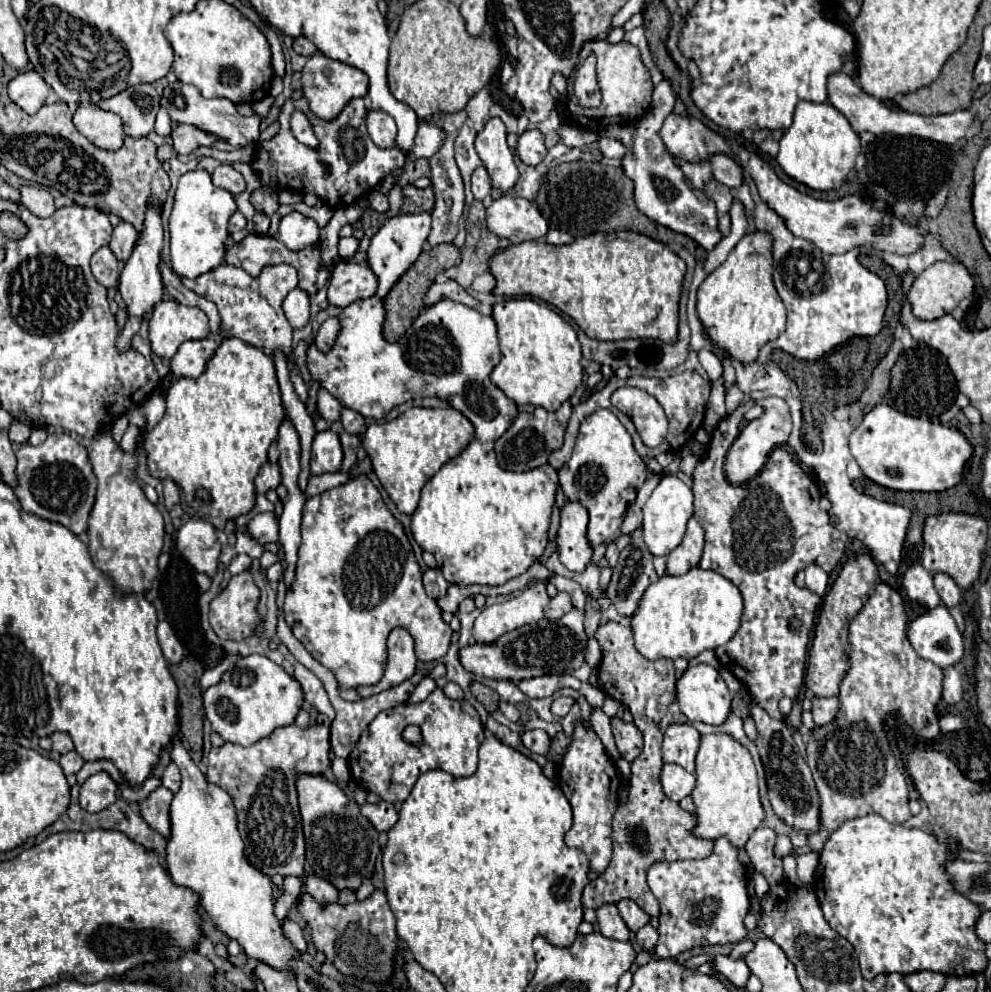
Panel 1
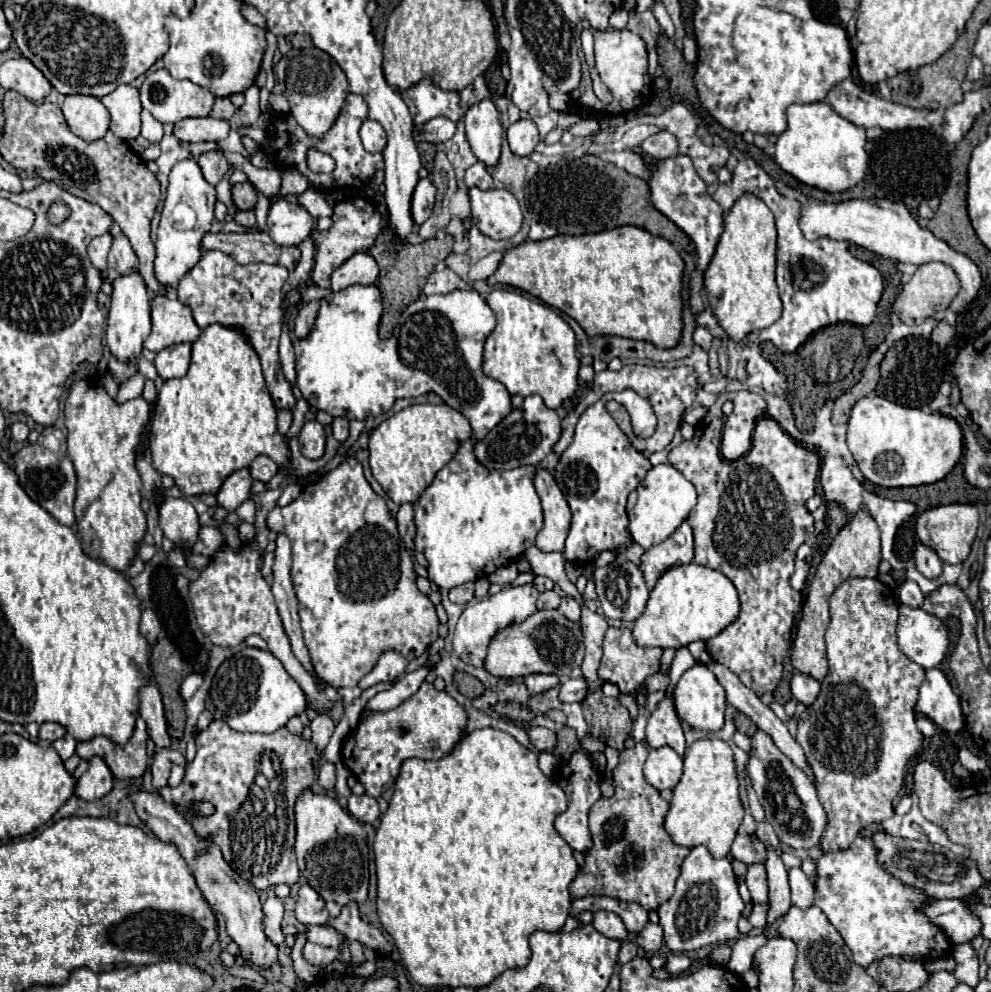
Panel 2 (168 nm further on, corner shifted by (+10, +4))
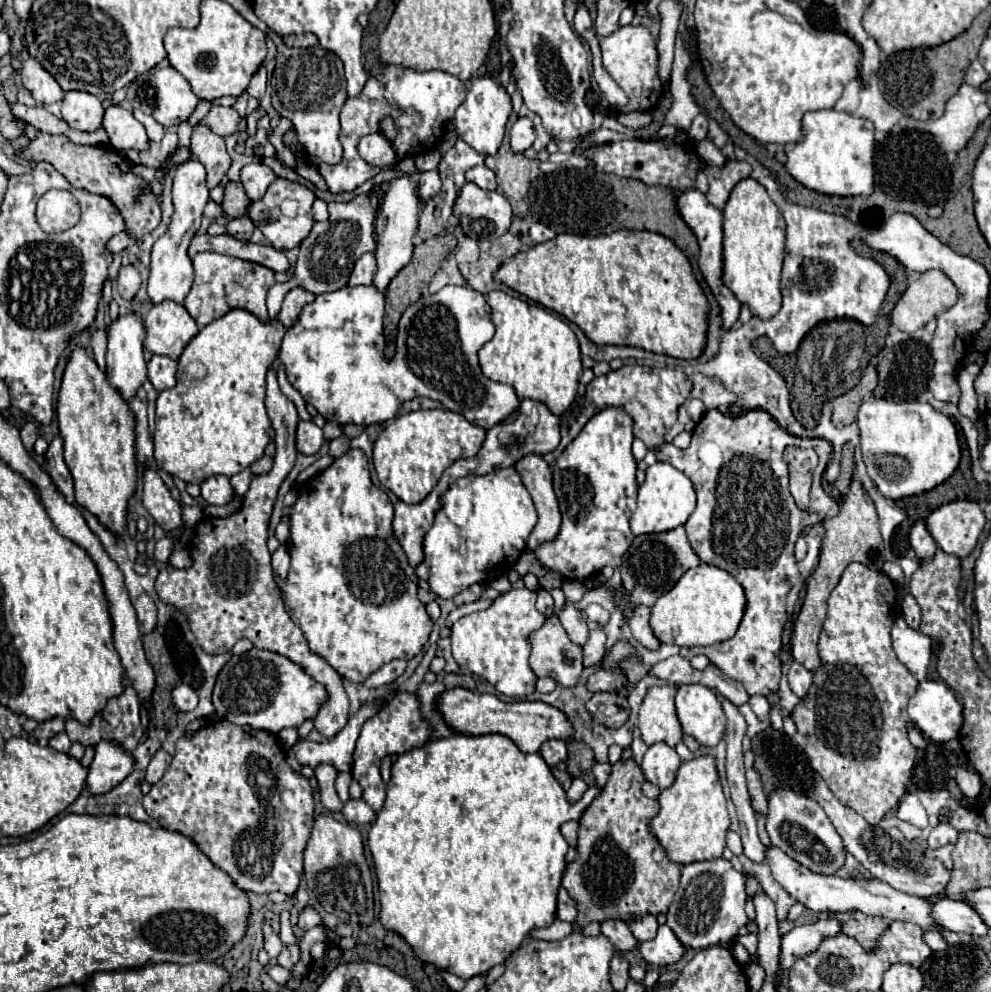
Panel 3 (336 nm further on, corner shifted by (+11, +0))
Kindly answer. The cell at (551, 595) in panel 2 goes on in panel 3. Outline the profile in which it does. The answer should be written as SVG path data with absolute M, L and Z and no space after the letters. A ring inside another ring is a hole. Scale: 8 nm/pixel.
M545 589L537 591L537 609L541 613L545 613L547 617L553 615L553 597L549 595L549 591L545 591Z

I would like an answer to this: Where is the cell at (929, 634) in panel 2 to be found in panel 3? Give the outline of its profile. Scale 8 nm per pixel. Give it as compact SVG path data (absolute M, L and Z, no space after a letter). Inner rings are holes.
M903 617L895 621L891 637L897 659L915 675L917 681L925 681L931 663L931 639L919 631L913 631Z

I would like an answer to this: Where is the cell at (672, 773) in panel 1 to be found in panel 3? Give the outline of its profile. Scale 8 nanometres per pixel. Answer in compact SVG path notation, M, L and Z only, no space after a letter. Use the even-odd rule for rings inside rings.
M655 743L643 755L641 771L647 781L655 783L659 789L667 789L673 783L679 765L681 759L673 747L669 747L667 743Z

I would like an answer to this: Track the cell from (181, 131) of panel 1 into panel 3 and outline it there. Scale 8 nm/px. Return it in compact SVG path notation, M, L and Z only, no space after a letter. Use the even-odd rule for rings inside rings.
M213 105L209 115L203 119L213 133L221 135L221 137L227 137L227 135L233 135L237 129L239 129L239 113L233 109L233 107L223 107L223 105Z

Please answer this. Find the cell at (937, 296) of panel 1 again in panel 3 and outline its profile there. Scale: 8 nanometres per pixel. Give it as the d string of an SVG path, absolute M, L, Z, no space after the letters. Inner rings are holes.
M925 271L919 279L909 283L897 301L891 311L891 323L903 333L913 333L953 307L957 297L957 287L953 287L953 281L943 271Z

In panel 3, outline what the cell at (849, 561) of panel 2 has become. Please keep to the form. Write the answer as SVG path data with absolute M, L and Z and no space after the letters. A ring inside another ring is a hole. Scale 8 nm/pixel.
M851 479L851 487L841 505L839 515L833 519L827 519L823 525L825 525L825 537L821 541L817 567L807 581L807 595L803 599L801 611L797 615L797 621L793 627L793 639L791 639L793 659L799 661L801 665L805 665L809 671L817 669L821 663L819 653L817 653L817 639L819 639L825 611L827 611L827 597L839 583L843 569L851 561L859 561L871 569L881 569L883 561L885 561L883 559L883 539L879 533L879 517L877 517L875 505L857 479Z

